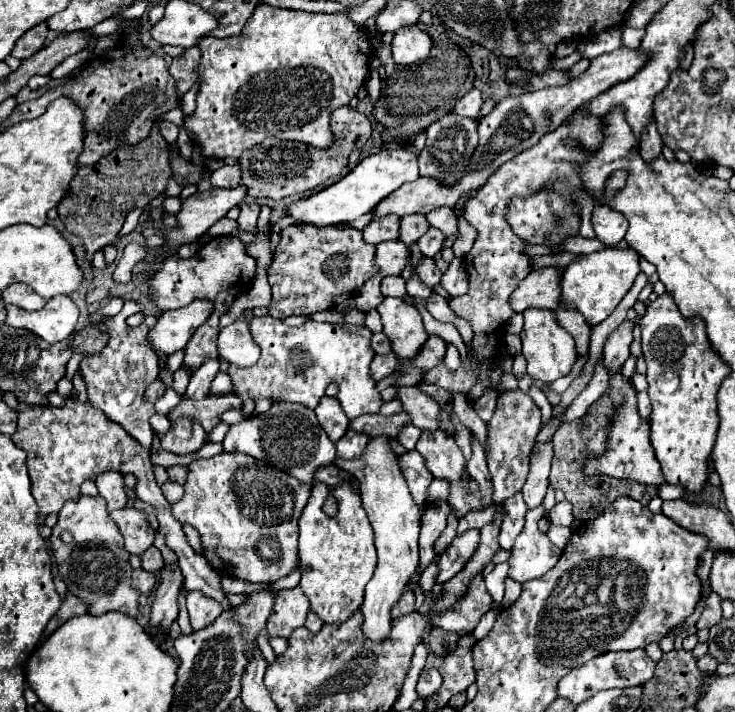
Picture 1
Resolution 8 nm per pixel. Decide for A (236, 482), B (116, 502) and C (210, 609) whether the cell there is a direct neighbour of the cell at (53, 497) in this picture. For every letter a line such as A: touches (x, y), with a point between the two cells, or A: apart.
A: touches (211, 565)
B: touches (109, 471)
C: touches (208, 597)

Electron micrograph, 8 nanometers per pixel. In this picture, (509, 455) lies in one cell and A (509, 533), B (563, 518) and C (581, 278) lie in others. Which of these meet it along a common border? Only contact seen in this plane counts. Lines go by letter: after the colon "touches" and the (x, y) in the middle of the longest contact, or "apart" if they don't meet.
A: touches (511, 496)
B: apart
C: apart

